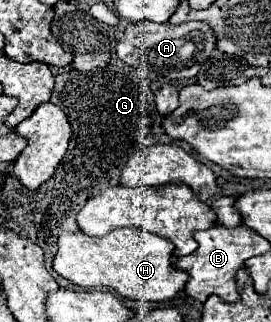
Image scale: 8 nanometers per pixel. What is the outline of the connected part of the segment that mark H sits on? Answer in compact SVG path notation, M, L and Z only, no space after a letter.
M136 227L114 229L104 237L90 237L82 231L60 233L58 251L54 255L54 271L70 283L86 289L108 287L118 295L142 301L166 301L184 289L188 273L176 269L172 261L174 245L154 233L144 233Z

